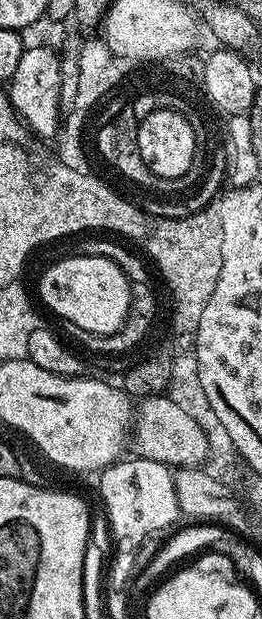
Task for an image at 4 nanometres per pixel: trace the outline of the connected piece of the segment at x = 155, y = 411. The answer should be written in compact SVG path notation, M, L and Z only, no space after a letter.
M168 395L143 397L136 409L132 441L138 444L137 456L152 459L155 465L198 467L203 464L202 460L211 456L207 445L201 441L199 430L200 423L196 423L196 419Z

